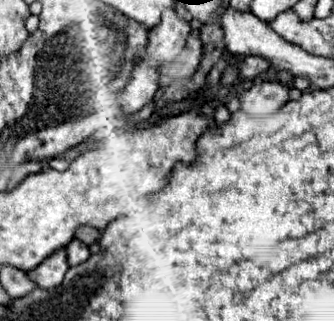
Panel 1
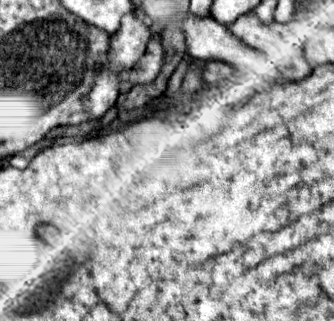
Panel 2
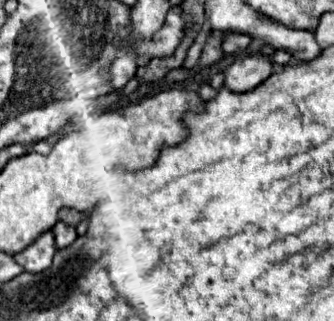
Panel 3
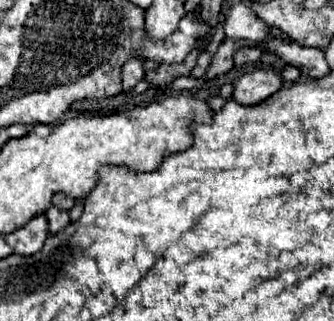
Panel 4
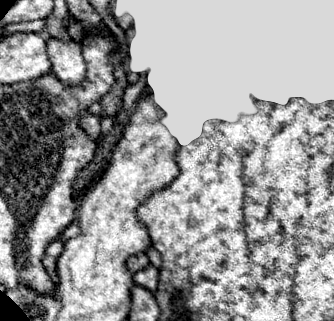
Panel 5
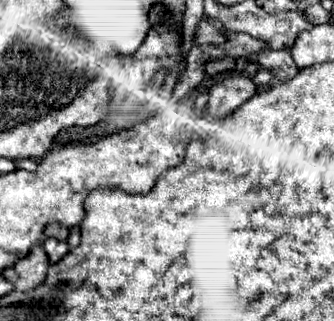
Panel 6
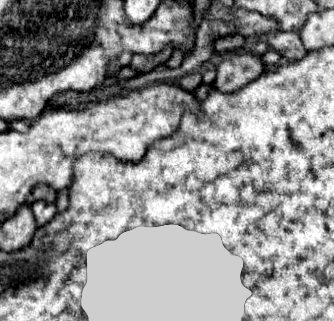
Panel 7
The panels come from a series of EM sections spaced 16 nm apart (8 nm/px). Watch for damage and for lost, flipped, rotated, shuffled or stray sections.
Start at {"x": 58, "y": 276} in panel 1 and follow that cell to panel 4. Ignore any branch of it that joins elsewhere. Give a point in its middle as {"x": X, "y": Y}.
{"x": 27, "y": 242}

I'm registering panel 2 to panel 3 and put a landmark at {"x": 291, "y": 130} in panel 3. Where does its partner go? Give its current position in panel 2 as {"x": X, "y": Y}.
{"x": 281, "y": 150}

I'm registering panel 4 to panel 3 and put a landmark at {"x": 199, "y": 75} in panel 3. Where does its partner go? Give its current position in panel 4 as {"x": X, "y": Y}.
{"x": 207, "y": 84}

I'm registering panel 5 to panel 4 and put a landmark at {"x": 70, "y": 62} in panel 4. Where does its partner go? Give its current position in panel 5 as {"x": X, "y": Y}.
{"x": 40, "y": 163}

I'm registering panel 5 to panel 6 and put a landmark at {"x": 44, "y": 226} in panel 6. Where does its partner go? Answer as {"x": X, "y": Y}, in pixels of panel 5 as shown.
{"x": 124, "y": 267}

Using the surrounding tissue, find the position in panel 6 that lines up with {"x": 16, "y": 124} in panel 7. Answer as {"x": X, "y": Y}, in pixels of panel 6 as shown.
{"x": 23, "y": 163}

